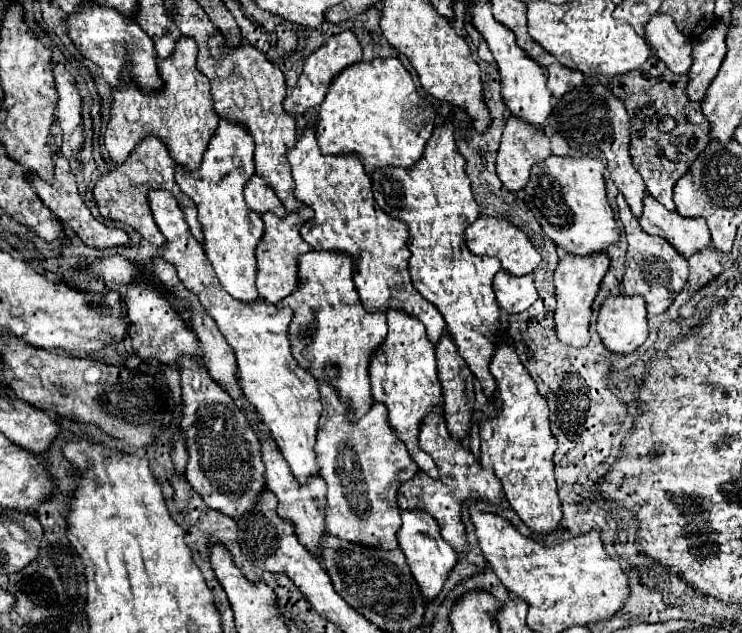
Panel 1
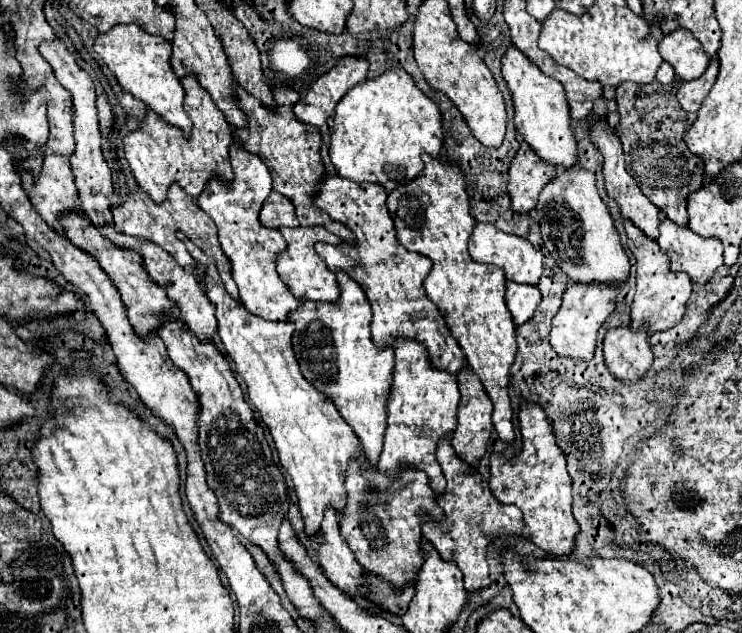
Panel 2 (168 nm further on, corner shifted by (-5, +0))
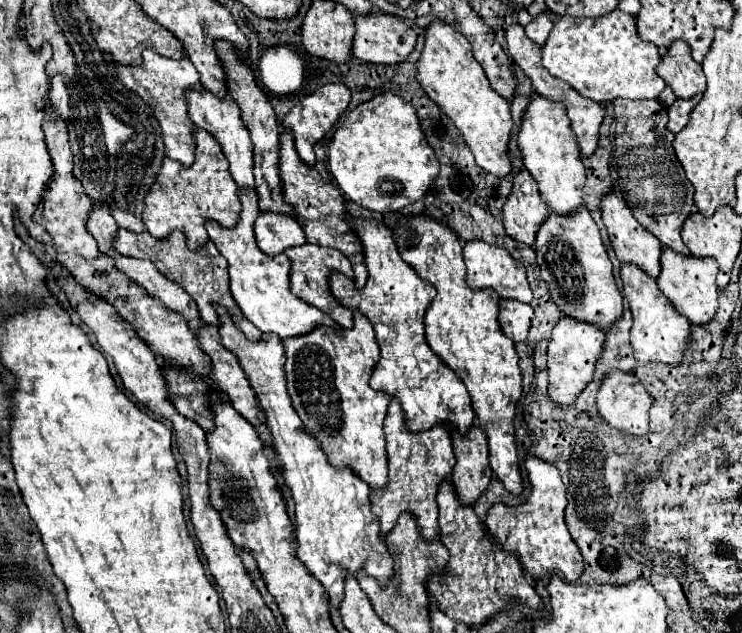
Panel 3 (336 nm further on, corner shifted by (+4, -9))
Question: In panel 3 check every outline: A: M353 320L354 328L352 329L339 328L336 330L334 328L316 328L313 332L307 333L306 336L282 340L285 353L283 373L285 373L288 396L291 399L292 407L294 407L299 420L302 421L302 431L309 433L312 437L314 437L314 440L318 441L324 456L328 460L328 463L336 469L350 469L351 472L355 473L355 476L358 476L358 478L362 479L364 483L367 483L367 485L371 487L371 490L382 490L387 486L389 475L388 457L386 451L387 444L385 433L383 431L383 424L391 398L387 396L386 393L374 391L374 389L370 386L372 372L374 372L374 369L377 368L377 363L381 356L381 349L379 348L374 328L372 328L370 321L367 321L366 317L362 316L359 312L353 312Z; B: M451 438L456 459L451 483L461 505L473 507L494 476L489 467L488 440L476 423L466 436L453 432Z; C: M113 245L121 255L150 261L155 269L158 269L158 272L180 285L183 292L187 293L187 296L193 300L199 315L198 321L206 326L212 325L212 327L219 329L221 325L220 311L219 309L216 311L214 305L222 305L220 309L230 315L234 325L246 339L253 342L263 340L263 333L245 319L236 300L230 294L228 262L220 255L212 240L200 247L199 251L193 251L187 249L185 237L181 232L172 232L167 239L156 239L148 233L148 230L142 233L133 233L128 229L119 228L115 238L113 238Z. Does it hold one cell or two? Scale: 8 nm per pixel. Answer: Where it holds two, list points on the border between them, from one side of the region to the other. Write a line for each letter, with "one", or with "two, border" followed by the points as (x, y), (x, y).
A: one
B: one
C: one

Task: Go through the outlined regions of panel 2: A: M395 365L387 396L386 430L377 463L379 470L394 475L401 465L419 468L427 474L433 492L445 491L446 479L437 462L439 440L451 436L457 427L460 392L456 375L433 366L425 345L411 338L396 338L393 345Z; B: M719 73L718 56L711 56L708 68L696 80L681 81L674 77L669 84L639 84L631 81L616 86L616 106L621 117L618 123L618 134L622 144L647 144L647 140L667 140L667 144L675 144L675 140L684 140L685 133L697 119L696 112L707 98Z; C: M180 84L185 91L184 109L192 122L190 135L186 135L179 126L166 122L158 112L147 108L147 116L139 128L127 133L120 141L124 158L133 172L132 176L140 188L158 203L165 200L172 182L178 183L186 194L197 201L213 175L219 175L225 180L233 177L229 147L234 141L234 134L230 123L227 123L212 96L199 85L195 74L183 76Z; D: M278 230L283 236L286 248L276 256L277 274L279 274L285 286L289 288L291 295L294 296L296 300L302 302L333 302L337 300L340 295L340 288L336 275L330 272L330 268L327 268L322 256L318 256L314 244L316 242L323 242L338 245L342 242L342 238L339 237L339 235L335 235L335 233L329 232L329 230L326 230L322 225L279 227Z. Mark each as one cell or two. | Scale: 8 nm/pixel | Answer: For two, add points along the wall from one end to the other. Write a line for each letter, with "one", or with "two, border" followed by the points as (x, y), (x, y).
A: one
B: two, border (682, 81), (676, 90), (676, 99), (681, 107), (695, 113)
C: one
D: one

